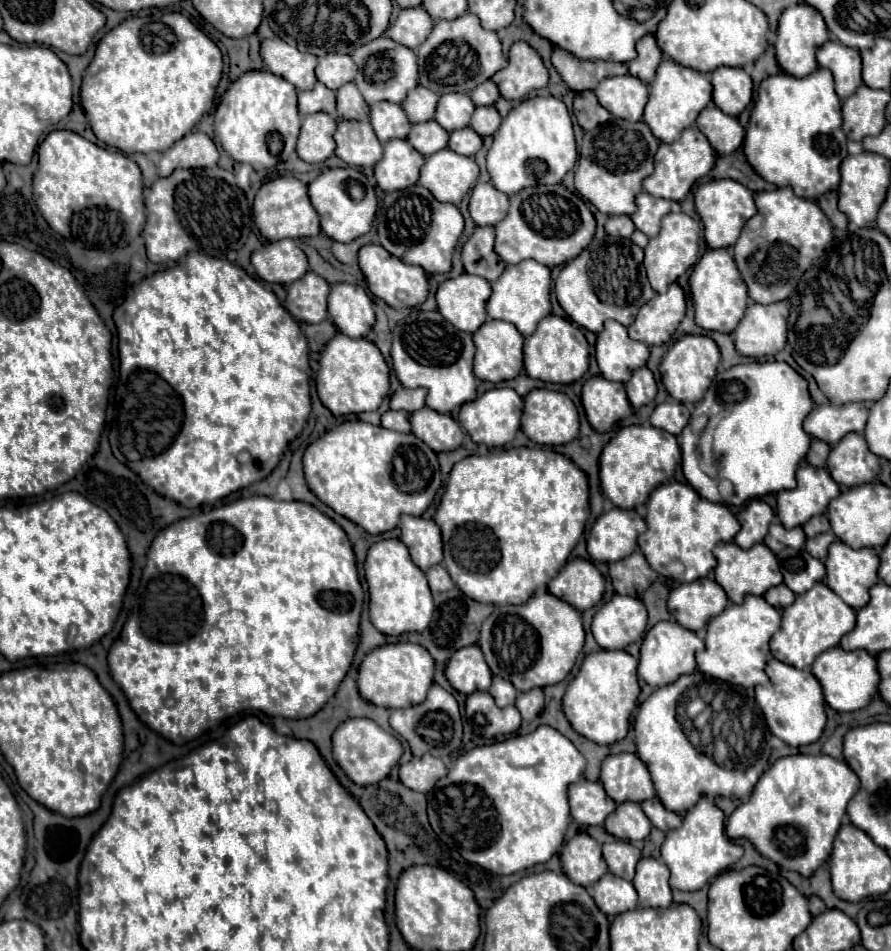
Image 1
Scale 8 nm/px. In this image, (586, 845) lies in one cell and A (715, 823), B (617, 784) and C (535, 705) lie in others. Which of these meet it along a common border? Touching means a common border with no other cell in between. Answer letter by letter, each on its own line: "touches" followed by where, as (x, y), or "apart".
A: apart
B: apart
C: apart

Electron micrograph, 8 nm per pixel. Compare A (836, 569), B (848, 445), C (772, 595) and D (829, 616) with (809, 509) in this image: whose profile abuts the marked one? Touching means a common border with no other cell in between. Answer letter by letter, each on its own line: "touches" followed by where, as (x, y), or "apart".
A: apart
B: touches (833, 478)
C: apart
D: apart

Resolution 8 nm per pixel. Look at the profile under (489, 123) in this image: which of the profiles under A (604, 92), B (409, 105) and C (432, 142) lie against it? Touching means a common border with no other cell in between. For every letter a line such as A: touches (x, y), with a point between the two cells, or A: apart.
A: apart
B: apart
C: apart

